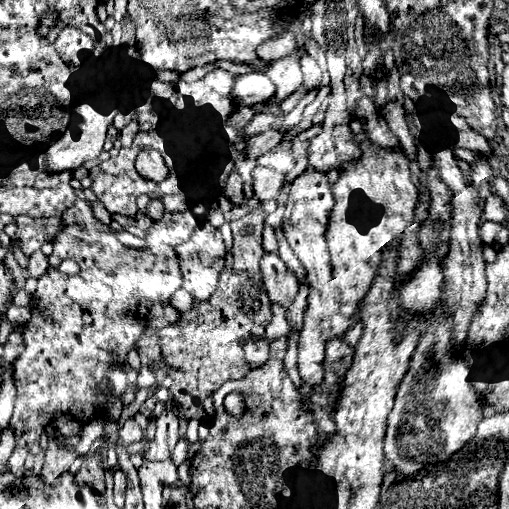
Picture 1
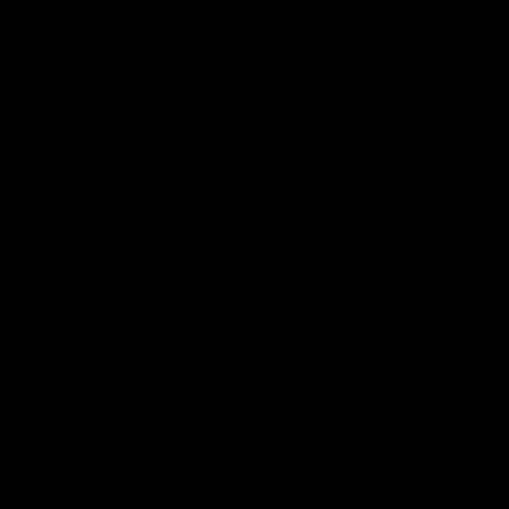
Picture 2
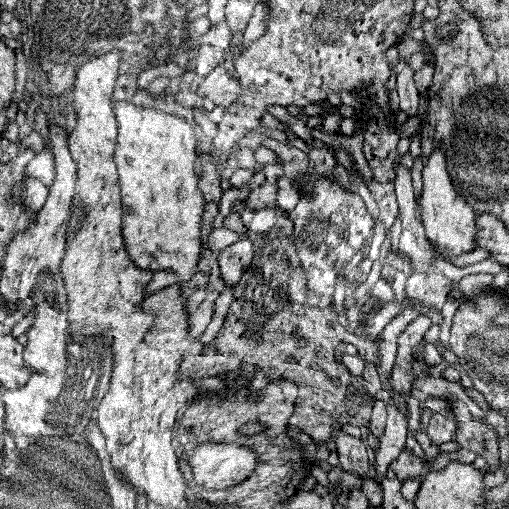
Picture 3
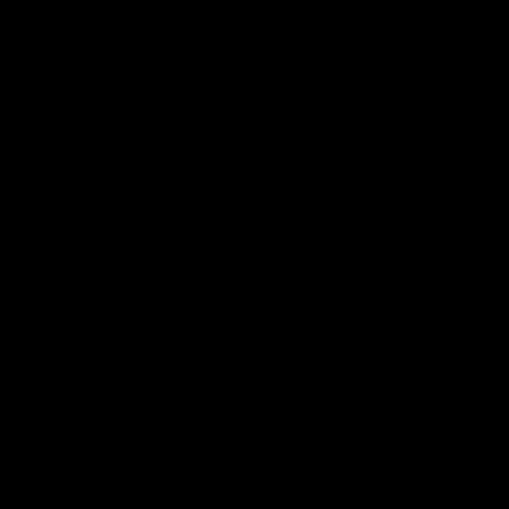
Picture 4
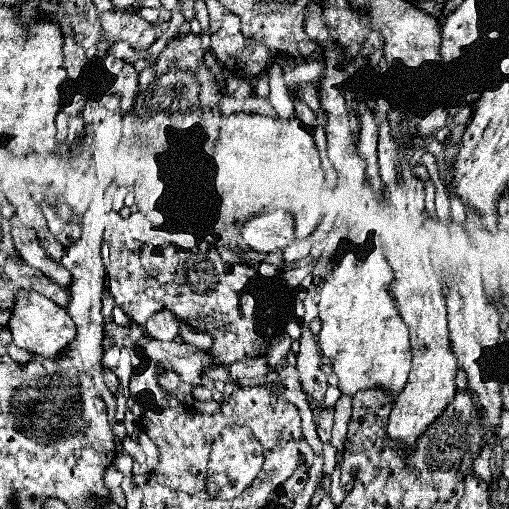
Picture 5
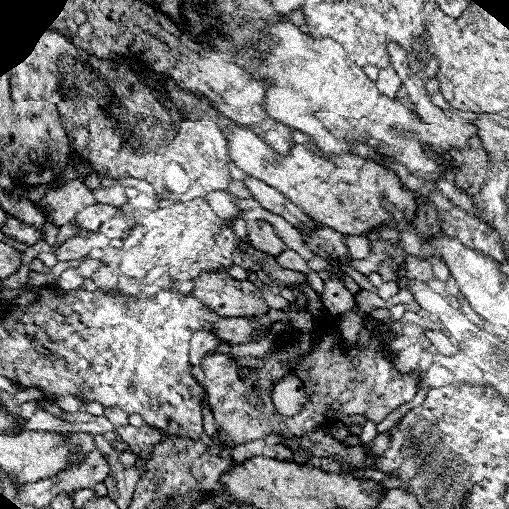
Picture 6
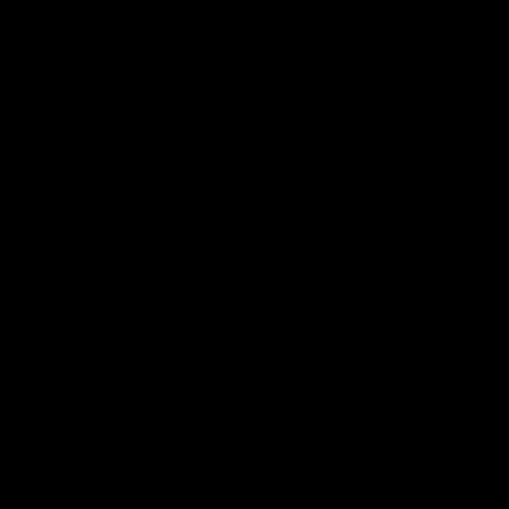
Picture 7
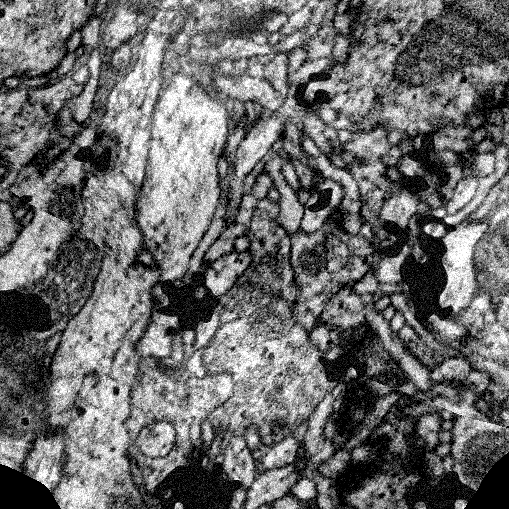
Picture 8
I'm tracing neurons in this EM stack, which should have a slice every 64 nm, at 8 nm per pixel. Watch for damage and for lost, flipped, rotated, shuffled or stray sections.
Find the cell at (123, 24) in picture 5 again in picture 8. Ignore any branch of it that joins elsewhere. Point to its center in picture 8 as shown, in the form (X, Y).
(239, 466)

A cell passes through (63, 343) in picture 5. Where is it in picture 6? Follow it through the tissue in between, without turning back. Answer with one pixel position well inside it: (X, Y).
(302, 494)

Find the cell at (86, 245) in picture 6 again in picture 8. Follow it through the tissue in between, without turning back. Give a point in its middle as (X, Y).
(279, 454)

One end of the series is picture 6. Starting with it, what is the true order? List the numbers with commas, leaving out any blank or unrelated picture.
6, 1, 8, 3, 5

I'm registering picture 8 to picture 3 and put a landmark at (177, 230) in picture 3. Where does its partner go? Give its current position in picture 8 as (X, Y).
(185, 219)

